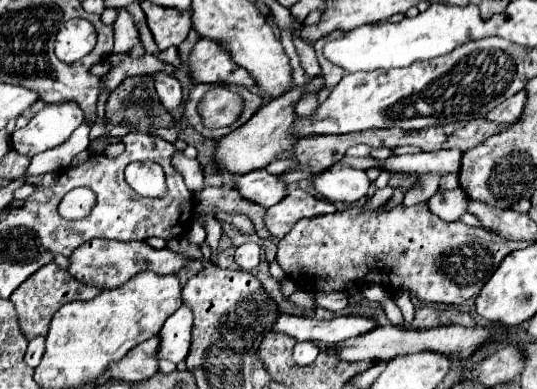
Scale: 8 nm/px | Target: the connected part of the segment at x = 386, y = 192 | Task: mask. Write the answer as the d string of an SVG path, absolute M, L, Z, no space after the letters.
M384 187L384 189L380 189L380 191L376 191L366 203L364 203L364 207L368 207L368 209L378 209L378 207L382 207L390 197L392 197L392 187Z

